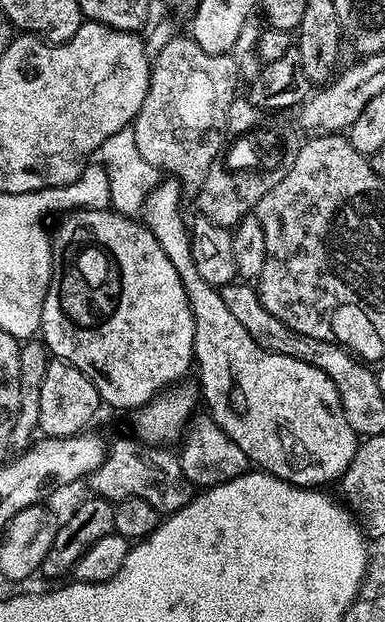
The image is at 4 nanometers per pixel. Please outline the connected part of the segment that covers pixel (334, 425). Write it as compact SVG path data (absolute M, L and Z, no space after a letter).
M162 178L146 197L139 215L155 241L166 248L167 261L175 265L180 277L185 277L183 289L193 314L195 375L197 371L201 378L199 395L209 406L209 418L243 449L250 464L276 479L310 489L324 488L324 483L336 484L355 457L359 437L343 413L331 377L315 369L315 365L307 365L307 361L272 355L260 347L227 309L220 290L191 269L191 231L181 212L181 191L182 184L176 179Z

